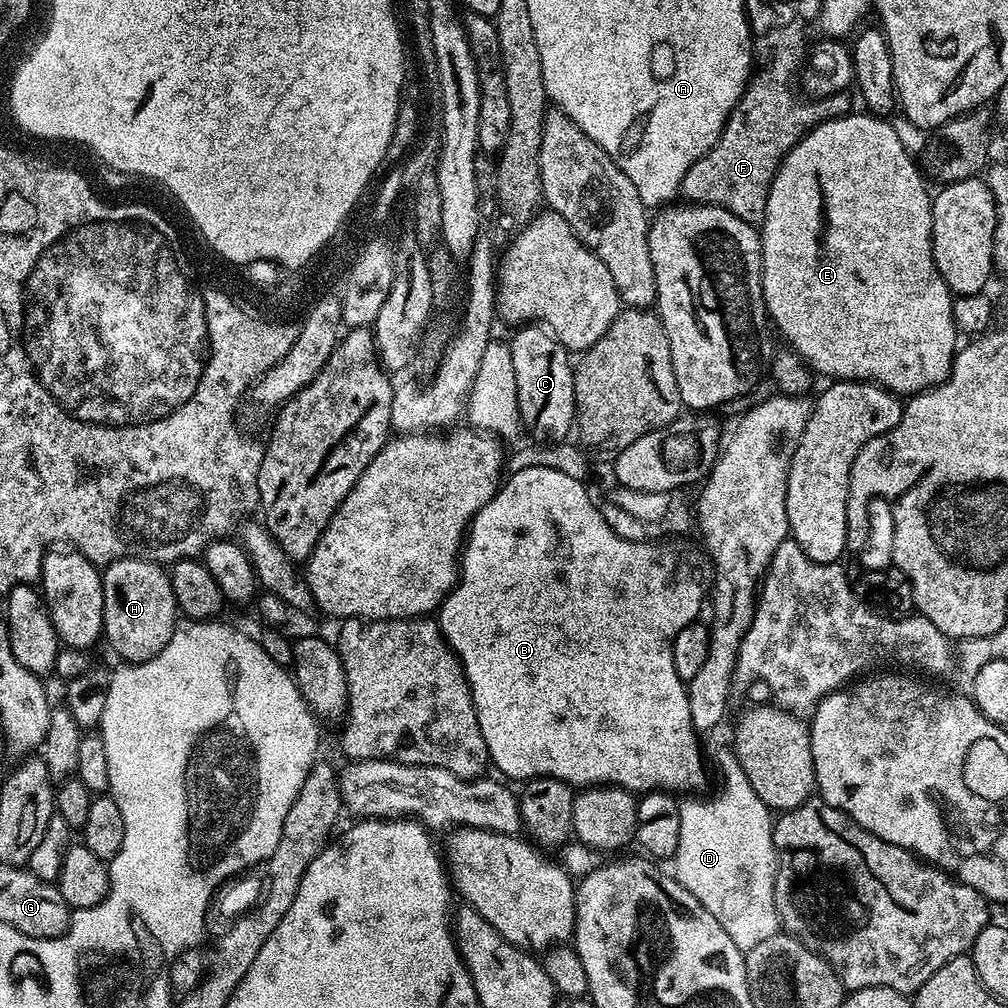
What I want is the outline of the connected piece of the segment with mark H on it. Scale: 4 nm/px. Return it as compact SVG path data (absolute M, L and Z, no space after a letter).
M123 556L103 569L104 581L104 631L103 639L121 656L121 661L130 664L141 664L154 658L170 642L178 623L178 609L172 577L155 560L145 560L142 556Z

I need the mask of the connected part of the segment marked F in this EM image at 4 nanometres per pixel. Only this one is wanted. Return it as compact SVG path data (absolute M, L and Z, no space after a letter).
M772 36L772 44L768 44L768 72L756 80L756 88L745 88L740 93L740 100L732 105L732 112L724 121L722 134L716 137L716 144L709 152L700 155L698 162L686 170L684 180L678 186L679 191L684 192L683 199L693 204L713 204L719 208L728 208L738 218L746 223L756 226L763 221L768 191L772 185L776 171L780 168L780 162L788 155L788 151L804 137L811 128L823 120L833 120L839 116L849 115L853 111L852 104L848 101L847 91L835 92L832 96L822 96L819 99L808 98L803 102L797 102L788 112L788 100L784 100L784 76L788 76L788 60L784 60L784 36Z

